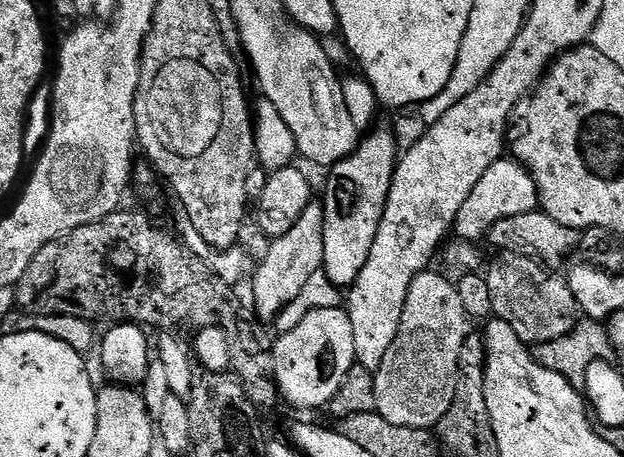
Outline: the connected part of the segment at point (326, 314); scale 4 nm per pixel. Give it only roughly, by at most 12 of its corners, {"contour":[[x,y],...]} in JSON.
{"contour":[[345,307],[312,310],[274,341],[294,408],[325,409],[355,367]]}

